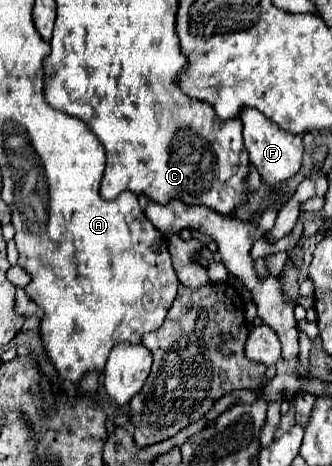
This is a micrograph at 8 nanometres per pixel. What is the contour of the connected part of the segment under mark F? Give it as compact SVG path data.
M244 107L240 111L240 119L244 123L244 147L250 155L250 163L258 169L264 183L278 185L286 179L290 179L298 169L302 161L302 135L288 135L286 131L280 131L276 123L268 121L260 111L252 107Z

